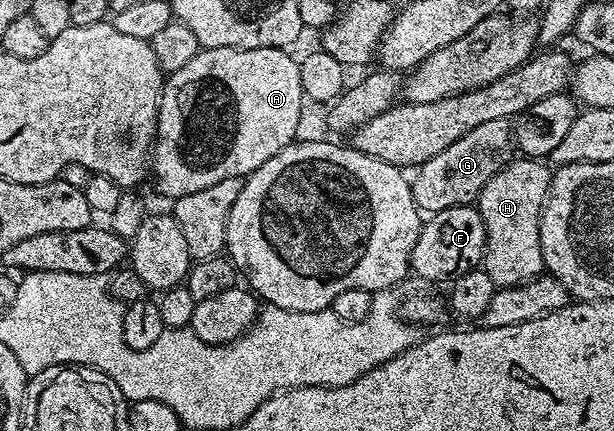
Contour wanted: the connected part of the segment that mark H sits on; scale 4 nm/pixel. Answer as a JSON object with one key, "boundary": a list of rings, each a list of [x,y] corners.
{"boundary":[[[515,158],[508,162],[500,172],[493,174],[493,178],[489,178],[489,182],[485,182],[481,190],[477,207],[485,222],[487,235],[487,252],[483,256],[481,267],[485,274],[489,274],[489,278],[493,278],[496,289],[512,288],[544,275],[539,223],[543,213],[543,203],[547,200],[547,191],[551,185],[551,174],[552,169],[542,159]]]}

